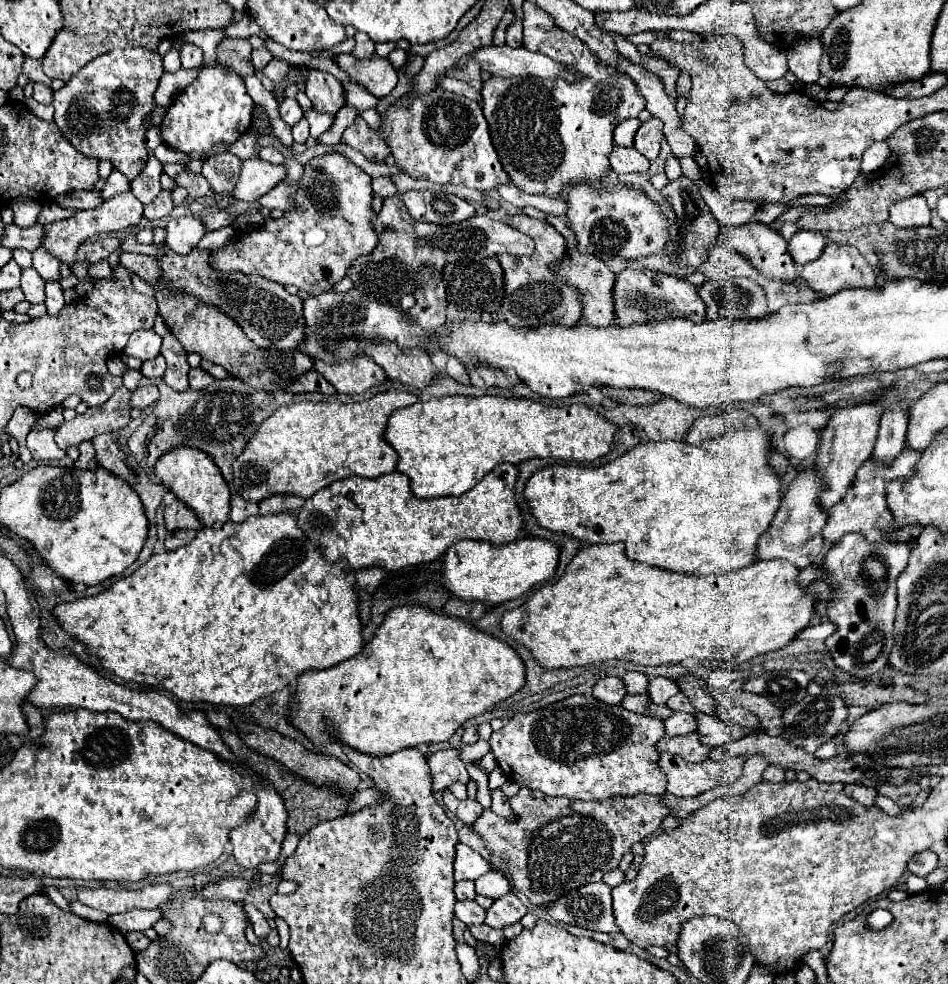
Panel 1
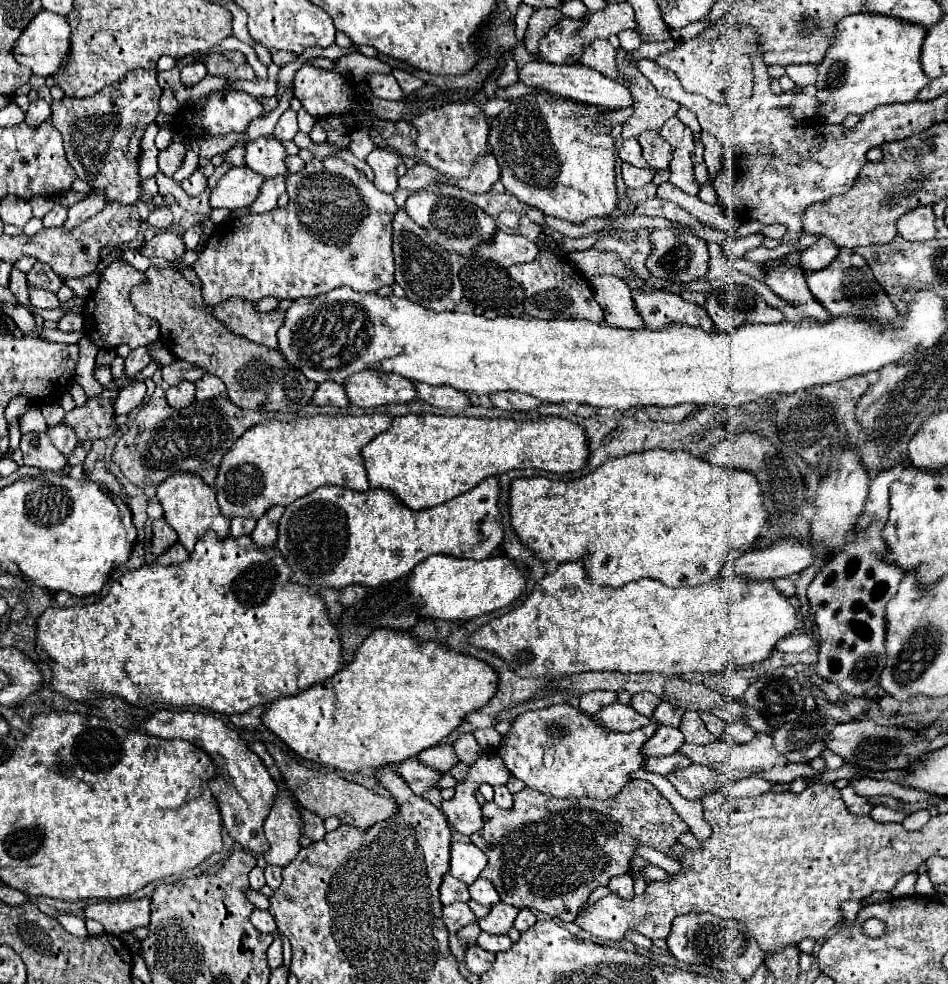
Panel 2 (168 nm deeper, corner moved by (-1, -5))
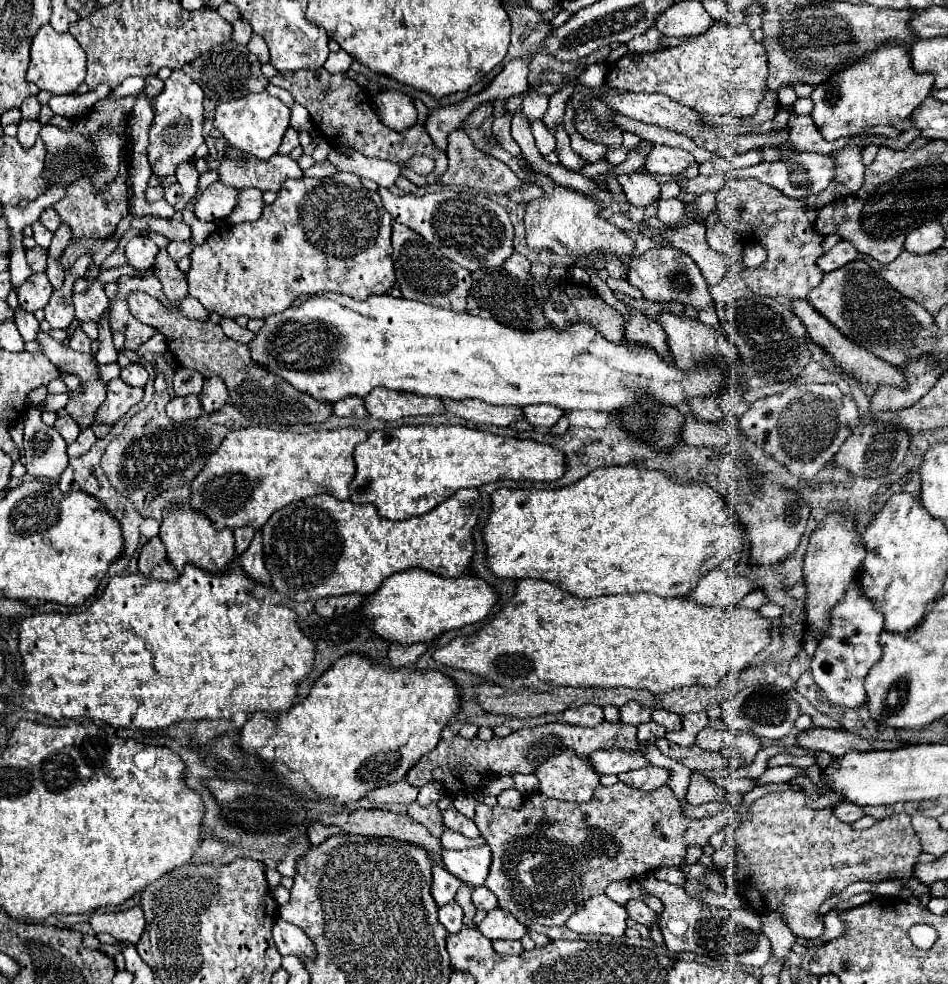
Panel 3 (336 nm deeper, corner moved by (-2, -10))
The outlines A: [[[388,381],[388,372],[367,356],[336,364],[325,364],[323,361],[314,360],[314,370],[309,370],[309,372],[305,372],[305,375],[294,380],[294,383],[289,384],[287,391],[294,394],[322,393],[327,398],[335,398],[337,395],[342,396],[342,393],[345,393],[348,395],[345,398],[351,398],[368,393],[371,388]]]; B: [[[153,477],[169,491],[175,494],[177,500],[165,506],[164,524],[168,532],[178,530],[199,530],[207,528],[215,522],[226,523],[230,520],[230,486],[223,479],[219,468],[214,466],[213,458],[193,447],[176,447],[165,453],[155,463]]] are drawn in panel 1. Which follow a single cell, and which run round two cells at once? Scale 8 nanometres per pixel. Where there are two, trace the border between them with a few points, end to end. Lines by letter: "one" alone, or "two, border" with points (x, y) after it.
A: two, border (314, 370), (327, 381), (338, 394)
B: two, border (177, 500), (184, 502), (203, 526)

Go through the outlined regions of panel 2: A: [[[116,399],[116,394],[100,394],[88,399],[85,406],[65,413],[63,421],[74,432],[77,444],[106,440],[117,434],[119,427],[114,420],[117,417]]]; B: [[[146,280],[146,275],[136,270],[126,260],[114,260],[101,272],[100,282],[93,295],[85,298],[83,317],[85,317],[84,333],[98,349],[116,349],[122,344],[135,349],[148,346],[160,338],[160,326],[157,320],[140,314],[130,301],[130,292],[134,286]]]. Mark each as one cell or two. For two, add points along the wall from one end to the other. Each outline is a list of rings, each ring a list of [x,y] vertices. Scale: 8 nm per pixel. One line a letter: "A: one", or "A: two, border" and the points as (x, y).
A: one
B: one

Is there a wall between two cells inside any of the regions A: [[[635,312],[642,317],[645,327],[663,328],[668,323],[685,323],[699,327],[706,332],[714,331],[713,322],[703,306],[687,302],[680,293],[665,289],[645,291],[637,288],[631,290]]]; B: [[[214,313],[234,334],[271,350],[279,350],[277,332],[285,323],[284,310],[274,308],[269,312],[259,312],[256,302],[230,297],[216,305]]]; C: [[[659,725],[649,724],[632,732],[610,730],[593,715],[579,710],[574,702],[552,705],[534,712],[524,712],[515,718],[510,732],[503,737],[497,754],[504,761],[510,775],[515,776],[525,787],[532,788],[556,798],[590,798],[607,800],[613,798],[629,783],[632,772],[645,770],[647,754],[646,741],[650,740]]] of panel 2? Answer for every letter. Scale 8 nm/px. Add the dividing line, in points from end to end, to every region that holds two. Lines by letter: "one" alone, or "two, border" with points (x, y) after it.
A: one
B: one
C: one

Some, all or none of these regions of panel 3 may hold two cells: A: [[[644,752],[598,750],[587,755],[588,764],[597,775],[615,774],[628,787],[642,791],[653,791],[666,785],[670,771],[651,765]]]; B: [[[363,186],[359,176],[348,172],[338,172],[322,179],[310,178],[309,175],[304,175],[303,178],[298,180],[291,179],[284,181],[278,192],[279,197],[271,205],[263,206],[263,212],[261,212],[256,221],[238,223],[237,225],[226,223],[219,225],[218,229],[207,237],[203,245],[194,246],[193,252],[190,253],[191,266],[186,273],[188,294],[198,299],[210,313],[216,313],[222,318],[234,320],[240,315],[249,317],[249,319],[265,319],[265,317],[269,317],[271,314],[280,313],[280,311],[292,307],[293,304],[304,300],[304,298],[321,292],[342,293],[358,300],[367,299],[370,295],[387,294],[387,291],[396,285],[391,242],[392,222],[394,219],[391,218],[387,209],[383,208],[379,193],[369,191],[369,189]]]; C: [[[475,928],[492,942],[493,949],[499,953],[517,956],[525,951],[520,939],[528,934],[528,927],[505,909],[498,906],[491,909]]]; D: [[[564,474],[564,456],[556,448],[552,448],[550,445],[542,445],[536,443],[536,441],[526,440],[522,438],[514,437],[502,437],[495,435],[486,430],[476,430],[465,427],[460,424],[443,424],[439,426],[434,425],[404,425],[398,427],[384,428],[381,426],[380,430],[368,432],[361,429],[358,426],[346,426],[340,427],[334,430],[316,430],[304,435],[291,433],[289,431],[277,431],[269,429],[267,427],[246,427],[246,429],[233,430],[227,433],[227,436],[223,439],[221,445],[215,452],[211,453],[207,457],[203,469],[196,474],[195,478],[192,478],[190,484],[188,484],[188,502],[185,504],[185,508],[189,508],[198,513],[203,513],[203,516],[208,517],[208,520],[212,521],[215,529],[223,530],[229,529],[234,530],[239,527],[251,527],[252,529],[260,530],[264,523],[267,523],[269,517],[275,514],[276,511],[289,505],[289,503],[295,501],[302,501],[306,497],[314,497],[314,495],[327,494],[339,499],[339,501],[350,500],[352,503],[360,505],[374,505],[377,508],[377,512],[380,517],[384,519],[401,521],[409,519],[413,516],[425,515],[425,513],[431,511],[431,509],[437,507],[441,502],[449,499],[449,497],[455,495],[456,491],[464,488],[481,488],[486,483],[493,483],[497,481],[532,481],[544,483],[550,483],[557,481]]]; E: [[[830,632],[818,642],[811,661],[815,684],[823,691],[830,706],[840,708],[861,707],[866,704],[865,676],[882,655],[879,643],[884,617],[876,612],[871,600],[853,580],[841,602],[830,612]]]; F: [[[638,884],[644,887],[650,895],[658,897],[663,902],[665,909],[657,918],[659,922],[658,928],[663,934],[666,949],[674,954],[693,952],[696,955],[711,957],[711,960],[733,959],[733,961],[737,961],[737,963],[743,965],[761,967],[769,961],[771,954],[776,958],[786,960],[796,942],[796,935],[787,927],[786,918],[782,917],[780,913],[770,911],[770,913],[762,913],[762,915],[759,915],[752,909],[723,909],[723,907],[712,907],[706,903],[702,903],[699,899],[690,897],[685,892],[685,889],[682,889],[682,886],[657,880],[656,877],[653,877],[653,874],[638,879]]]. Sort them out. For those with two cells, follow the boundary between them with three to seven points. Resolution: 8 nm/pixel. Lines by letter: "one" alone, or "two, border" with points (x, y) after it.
A: two, border (650, 764), (633, 769), (616, 774)
B: one
C: two, border (519, 940), (496, 939), (492, 942)
D: two, border (369, 432), (366, 439), (361, 441), (353, 450), (355, 469), (348, 485), (349, 499)
E: one
F: two, border (760, 915), (760, 928), (770, 943), (772, 953)

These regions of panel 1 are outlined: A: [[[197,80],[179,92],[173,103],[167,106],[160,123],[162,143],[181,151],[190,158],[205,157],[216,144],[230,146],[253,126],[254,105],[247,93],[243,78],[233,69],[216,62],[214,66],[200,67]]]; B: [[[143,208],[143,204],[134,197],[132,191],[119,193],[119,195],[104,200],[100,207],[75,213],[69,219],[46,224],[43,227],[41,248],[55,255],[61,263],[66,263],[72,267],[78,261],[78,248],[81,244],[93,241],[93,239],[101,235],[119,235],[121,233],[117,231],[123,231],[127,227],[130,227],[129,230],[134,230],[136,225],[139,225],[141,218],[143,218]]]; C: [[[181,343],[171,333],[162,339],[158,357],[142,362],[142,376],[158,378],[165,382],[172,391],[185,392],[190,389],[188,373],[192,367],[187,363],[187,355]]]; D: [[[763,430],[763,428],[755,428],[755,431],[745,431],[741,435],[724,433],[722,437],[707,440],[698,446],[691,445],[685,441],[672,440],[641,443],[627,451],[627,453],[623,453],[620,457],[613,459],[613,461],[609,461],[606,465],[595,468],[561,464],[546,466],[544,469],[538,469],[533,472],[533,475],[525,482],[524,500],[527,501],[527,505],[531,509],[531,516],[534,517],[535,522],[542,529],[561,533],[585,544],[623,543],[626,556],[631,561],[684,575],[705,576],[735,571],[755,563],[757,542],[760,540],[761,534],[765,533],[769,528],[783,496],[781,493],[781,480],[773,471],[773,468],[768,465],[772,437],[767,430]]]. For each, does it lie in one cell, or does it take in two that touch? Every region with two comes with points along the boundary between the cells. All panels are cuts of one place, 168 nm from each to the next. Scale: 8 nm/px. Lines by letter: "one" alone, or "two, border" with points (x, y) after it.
A: one
B: one
C: two, border (159, 354), (166, 362), (161, 379)
D: one

